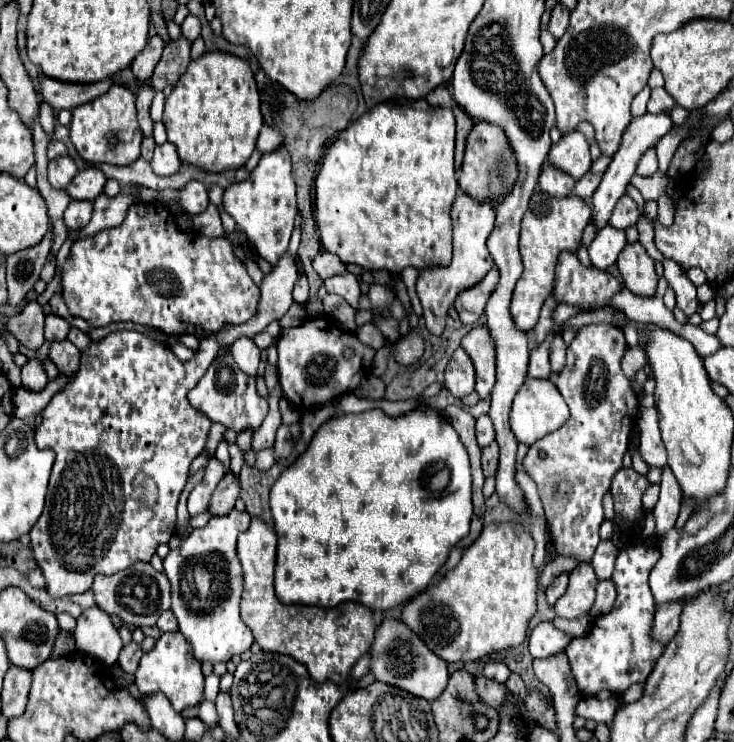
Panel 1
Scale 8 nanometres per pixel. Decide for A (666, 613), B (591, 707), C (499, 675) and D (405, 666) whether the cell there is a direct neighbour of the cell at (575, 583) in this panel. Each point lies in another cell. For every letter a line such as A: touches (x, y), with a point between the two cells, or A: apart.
A: apart
B: apart
C: apart
D: apart

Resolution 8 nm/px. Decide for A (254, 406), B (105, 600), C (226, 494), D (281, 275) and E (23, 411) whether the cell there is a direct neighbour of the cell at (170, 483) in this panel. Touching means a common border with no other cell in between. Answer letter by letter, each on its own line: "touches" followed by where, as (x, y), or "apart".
A: touches (195, 387)
B: touches (117, 572)
C: apart
D: touches (218, 341)
E: touches (49, 401)

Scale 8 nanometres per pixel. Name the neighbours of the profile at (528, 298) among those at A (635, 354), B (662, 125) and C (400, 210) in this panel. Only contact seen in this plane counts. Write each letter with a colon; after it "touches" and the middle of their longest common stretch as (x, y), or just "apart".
A: apart
B: touches (591, 210)
C: apart

